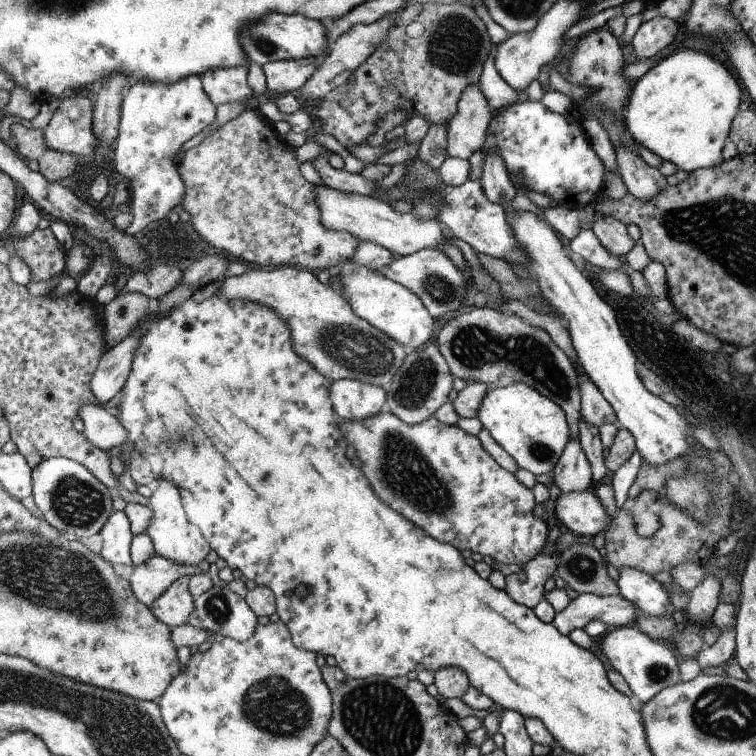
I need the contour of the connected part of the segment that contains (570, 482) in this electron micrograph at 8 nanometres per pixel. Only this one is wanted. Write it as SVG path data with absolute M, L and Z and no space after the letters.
M579 437L566 443L553 470L553 480L562 493L582 492L594 485L591 464Z

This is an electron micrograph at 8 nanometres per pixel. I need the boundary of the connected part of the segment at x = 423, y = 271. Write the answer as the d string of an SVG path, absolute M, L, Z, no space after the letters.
M422 249L405 257L395 256L389 267L378 272L379 275L384 275L417 294L436 320L438 316L442 316L446 312L454 312L465 306L473 277L472 266L467 261L464 268L466 268L466 274L454 264L446 253L438 249Z

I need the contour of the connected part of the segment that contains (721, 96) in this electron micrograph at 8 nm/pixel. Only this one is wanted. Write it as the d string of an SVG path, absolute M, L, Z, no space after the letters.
M694 49L664 57L634 82L625 110L625 131L634 143L640 142L684 172L717 167L724 160L722 148L732 122L741 111L744 88L732 73L716 58Z

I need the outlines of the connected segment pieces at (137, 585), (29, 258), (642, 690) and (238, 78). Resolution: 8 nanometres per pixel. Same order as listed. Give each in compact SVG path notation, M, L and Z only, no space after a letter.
M152 557L145 563L134 565L134 573L130 577L129 583L133 589L133 593L137 596L137 599L150 609L156 600L169 589L169 586L172 586L172 583L176 582L181 576L198 574L208 575L208 573L209 569L204 571L199 568L199 566L178 566L164 557Z
M50 227L43 230L33 230L28 236L20 237L18 240L14 239L11 244L11 250L34 273L33 280L35 282L50 280L64 270L66 253L62 244L58 243L58 240L54 237Z
M634 624L609 628L605 637L597 639L597 645L606 656L608 664L619 672L630 685L636 702L644 704L666 687L678 684L680 658L668 646L652 640Z
M242 64L234 68L208 70L206 76L202 76L204 89L215 104L240 102L263 121L264 115L260 111L259 101L248 85L248 67L248 64Z

